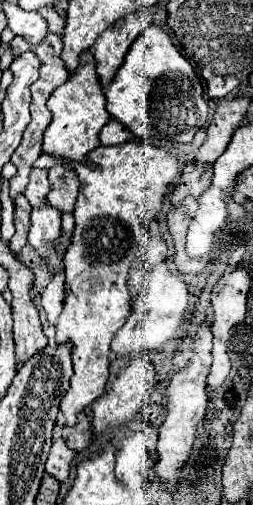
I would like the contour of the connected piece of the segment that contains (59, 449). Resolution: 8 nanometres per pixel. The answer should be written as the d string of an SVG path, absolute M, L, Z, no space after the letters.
M59 438L53 442L53 446L49 450L49 458L45 462L45 472L49 476L53 476L57 482L67 482L73 462L75 462L75 452L67 448L63 438Z

